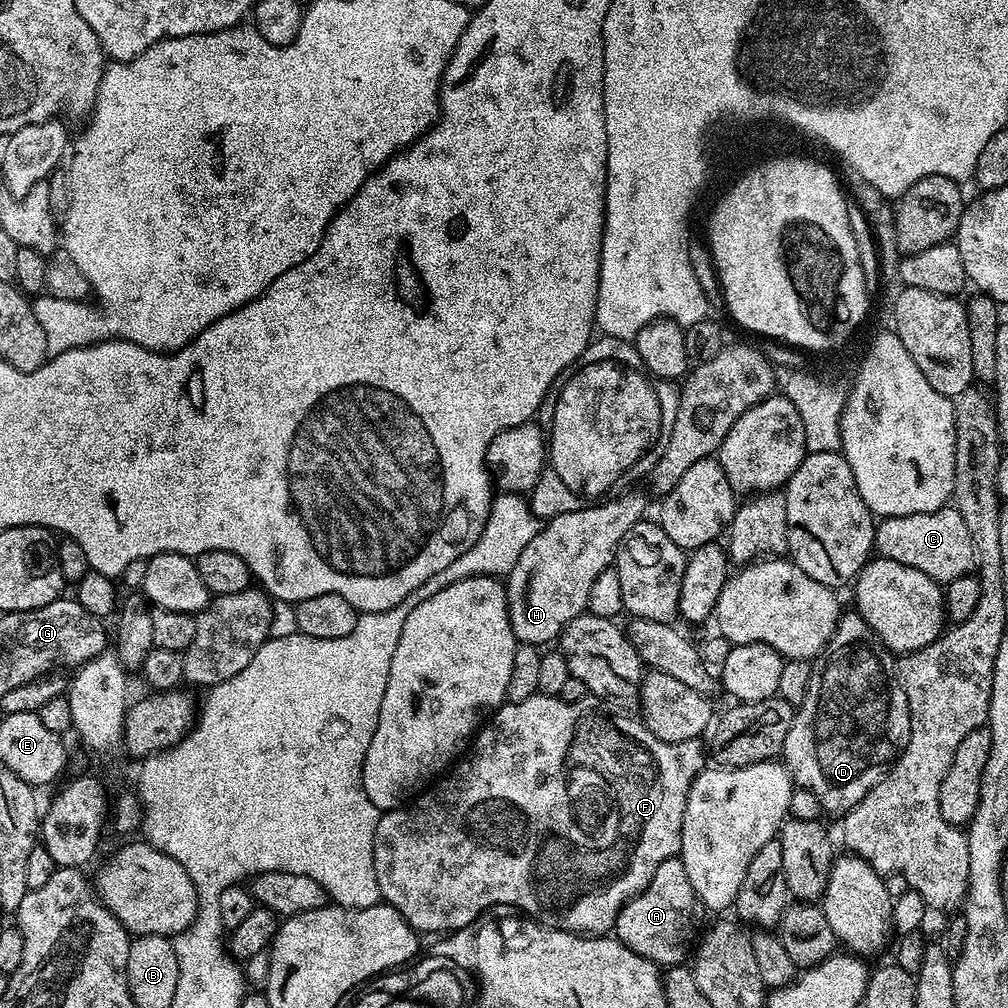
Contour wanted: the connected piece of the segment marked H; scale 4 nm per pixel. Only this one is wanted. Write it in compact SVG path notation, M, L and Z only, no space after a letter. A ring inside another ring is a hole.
M628 492L617 500L607 500L577 512L562 510L518 554L514 570L506 577L506 591L508 617L519 643L548 646L544 644L553 643L574 618L585 615L594 578L613 567L616 547L635 524L645 519L648 500L642 493Z

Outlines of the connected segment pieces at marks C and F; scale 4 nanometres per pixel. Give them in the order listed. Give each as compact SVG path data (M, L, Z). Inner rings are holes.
M945 506L937 512L906 514L905 516L885 516L876 524L875 551L883 559L902 562L902 566L914 566L922 574L946 586L954 578L969 575L976 568L976 551L955 506Z
M537 694L517 704L505 702L491 716L475 733L470 751L447 775L421 791L411 802L381 815L374 834L374 870L383 903L398 910L404 921L420 934L456 934L459 928L467 930L484 913L498 909L496 907L499 904L505 904L508 910L519 910L525 917L543 924L545 928L559 928L562 932L577 934L611 933L625 904L644 889L650 878L654 878L654 870L658 870L664 860L673 859L680 851L682 818L688 791L694 778L706 767L704 752L700 749L701 741L687 740L677 744L662 742L648 729L647 724L592 698L566 702L559 696Z

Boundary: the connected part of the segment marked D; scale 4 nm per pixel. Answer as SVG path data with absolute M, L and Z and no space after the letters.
M849 610L841 615L836 632L828 641L822 656L824 665L818 664L820 662L812 664L806 698L795 709L796 717L788 724L782 760L791 772L793 781L799 787L813 792L825 813L843 814L866 798L868 791L895 761L901 751L902 741L908 734L910 710L904 688L896 674L893 657L859 612Z

